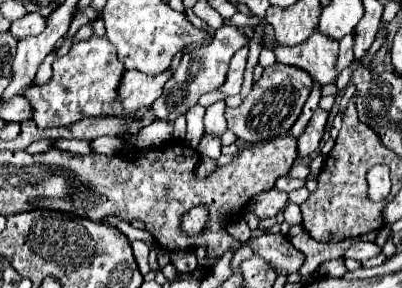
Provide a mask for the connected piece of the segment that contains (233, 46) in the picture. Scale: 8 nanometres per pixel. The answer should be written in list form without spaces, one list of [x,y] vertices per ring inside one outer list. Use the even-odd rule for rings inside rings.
[[[222,25],[220,29],[214,31],[214,39],[210,45],[202,45],[192,49],[190,53],[186,53],[178,65],[178,69],[174,71],[174,75],[170,77],[170,81],[164,85],[164,93],[154,101],[154,113],[158,119],[166,119],[166,121],[174,121],[180,115],[186,115],[186,111],[190,111],[198,99],[210,91],[218,91],[222,87],[222,83],[226,81],[226,73],[228,73],[228,61],[232,59],[232,55],[240,49],[248,45],[246,37],[232,25]]]

